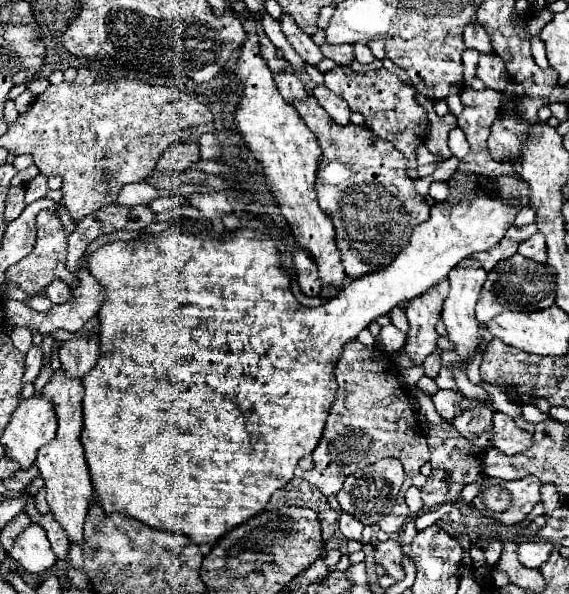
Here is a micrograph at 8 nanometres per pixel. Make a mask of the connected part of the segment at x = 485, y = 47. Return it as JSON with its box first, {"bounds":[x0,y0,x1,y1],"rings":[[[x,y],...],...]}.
{"bounds":[465,23,491,53],"rings":[[[479,23],[467,25],[467,29],[465,29],[465,45],[469,49],[479,51],[479,53],[489,53],[491,51],[491,39],[489,39],[487,31]]]}

